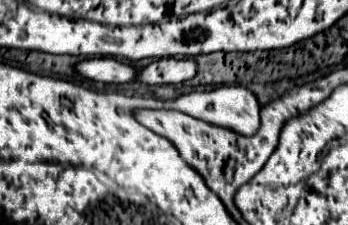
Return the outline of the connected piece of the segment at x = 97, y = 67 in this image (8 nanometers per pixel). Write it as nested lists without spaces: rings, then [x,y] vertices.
[[[84,59],[80,63],[74,65],[76,73],[86,77],[86,79],[92,79],[92,81],[102,81],[102,83],[126,83],[126,81],[132,81],[136,69],[130,67],[130,65],[124,65],[116,59]]]

